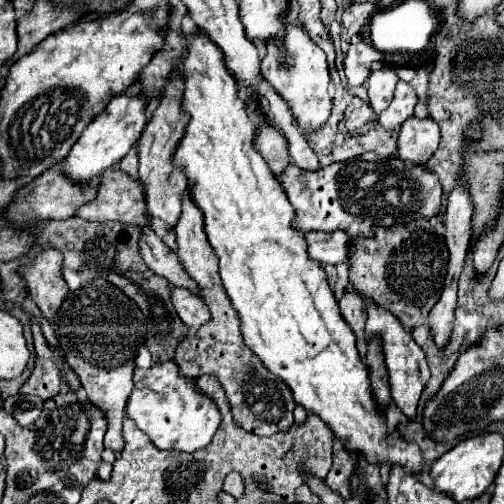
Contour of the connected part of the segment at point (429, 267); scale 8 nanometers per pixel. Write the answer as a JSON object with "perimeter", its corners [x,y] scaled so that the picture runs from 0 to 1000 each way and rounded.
{"perimeter":[[[847,437],[780,444],[780,452],[740,452],[740,472],[708,468],[692,484],[696,567],[712,583],[776,615],[808,655],[843,643],[851,615],[863,607],[883,567],[887,520],[891,500],[883,492],[883,468],[859,456]]]}

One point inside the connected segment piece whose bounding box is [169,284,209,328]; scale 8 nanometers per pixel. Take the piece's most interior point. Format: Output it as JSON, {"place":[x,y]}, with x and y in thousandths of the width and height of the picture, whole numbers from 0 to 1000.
{"place":[379,613]}

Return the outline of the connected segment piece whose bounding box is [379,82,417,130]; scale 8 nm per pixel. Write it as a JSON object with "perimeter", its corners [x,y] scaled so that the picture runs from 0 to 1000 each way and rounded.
{"perimeter":[[[792,163],[784,175],[780,202],[764,222],[752,226],[752,250],[764,258],[792,258],[796,246],[819,230],[819,210],[827,206],[827,190],[808,163]]]}

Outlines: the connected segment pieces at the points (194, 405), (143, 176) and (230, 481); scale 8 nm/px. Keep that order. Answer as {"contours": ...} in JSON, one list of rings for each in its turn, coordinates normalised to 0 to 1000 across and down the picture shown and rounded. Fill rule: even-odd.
{"contours":[[[[312,718],[296,734],[268,734],[268,766],[252,794],[248,821],[296,865],[315,893],[391,897],[419,877],[438,837],[438,821],[411,786],[387,778],[383,758],[387,754],[355,742],[347,718]]],[[[343,147],[339,163],[327,175],[327,190],[315,202],[312,218],[304,222],[304,234],[292,242],[280,274],[276,274],[276,357],[288,373],[288,405],[292,405],[292,425],[300,433],[319,433],[335,456],[347,452],[355,429],[359,429],[359,409],[363,409],[363,385],[371,373],[371,353],[359,337],[343,333],[343,302],[347,290],[355,286],[363,258],[371,250],[371,230],[359,218],[359,151]]],[[[474,937],[450,940],[450,948],[442,956],[442,972],[454,976],[458,984],[466,984],[466,988],[482,988],[482,980],[486,980],[486,956],[482,956],[478,940]]]]}

